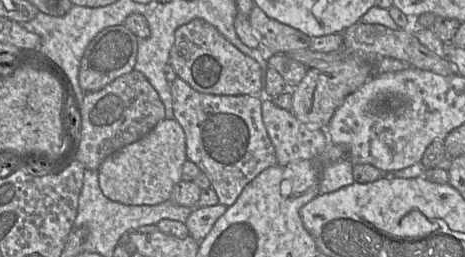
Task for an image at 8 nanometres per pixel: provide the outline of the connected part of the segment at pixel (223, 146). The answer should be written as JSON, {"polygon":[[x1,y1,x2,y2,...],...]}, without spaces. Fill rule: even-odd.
{"polygon":[[177,77,170,83,173,112,186,136,187,159,205,173,217,193,219,203,234,204,244,187,263,170,277,165,275,148,267,134,262,118,262,100,259,95,211,95,198,92]]}

